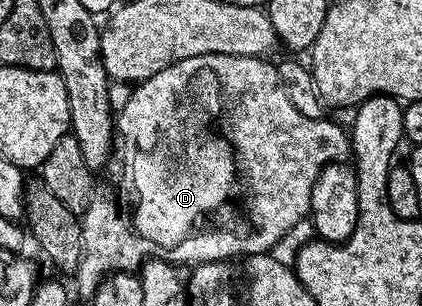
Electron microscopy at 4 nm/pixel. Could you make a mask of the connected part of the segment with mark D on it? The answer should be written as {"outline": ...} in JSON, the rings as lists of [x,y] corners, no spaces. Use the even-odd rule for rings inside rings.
{"outline":[[[202,54],[201,56],[189,56],[189,60],[177,60],[177,64],[169,64],[169,68],[165,68],[161,72],[157,72],[157,76],[147,78],[142,84],[136,85],[129,102],[117,114],[117,138],[123,142],[123,170],[127,173],[127,182],[131,185],[131,190],[135,193],[135,218],[133,214],[133,229],[144,242],[155,246],[160,255],[166,257],[167,261],[172,264],[180,264],[179,262],[191,262],[190,264],[198,264],[201,262],[213,262],[216,260],[232,260],[238,254],[242,256],[250,256],[253,254],[265,254],[274,251],[277,240],[281,240],[281,236],[285,236],[285,232],[289,232],[289,228],[293,228],[293,224],[304,221],[311,212],[311,189],[317,180],[319,173],[330,164],[330,162],[342,162],[351,154],[351,140],[346,129],[343,130],[335,122],[327,122],[326,117],[310,118],[309,116],[301,116],[301,112],[297,112],[297,108],[293,108],[293,103],[289,101],[289,96],[285,96],[285,88],[283,81],[279,79],[279,67],[273,61],[266,57],[250,58],[249,56],[233,56],[232,54]]]}

